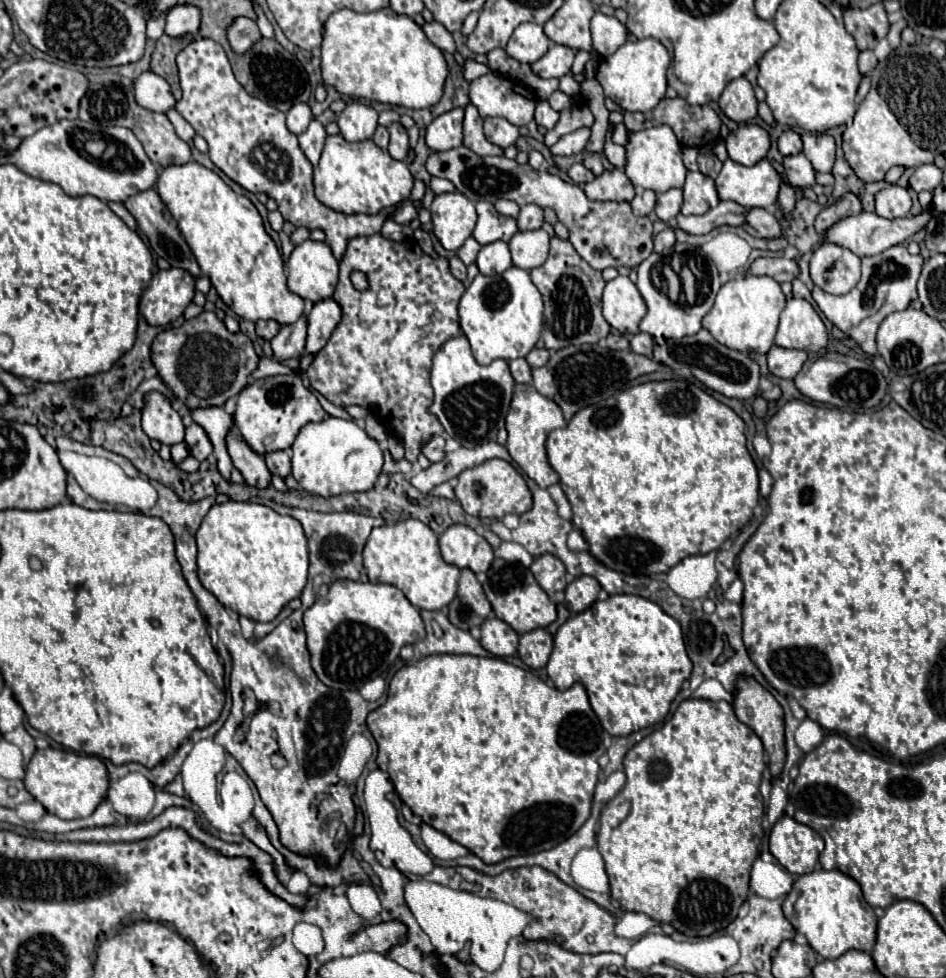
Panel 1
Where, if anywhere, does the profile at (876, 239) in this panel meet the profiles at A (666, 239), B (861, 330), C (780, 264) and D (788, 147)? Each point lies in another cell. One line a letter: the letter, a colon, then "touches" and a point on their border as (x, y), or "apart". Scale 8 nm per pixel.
A: apart
B: touches (881, 251)
C: apart
D: apart

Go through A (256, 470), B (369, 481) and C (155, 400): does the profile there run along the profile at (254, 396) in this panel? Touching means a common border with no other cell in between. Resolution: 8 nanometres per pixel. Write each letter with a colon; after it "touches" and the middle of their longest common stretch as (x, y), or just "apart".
A: touches (250, 448)
B: touches (302, 427)
C: apart

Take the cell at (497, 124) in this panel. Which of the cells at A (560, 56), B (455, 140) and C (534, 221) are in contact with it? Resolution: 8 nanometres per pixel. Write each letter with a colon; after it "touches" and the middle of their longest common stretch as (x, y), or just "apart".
A: apart
B: apart
C: apart

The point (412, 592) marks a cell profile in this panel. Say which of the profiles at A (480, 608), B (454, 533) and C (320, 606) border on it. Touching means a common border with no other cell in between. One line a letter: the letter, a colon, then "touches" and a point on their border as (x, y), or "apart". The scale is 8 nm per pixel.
A: touches (456, 590)
B: touches (442, 556)
C: touches (398, 589)

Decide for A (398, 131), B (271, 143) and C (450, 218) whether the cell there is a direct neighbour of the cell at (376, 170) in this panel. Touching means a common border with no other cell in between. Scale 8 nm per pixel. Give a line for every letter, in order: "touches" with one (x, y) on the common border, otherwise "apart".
A: touches (392, 158)
B: touches (353, 213)
C: apart

